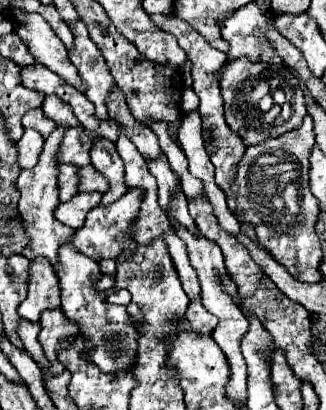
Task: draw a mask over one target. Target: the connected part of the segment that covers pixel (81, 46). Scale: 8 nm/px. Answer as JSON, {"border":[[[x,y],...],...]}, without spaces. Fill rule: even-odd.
{"border":[[[77,18],[77,22],[69,24],[73,32],[73,52],[71,62],[77,66],[79,76],[87,82],[85,96],[95,104],[95,116],[105,120],[109,118],[105,98],[113,86],[113,76],[105,66],[105,60],[97,48],[97,44],[89,38],[87,26]]]}

